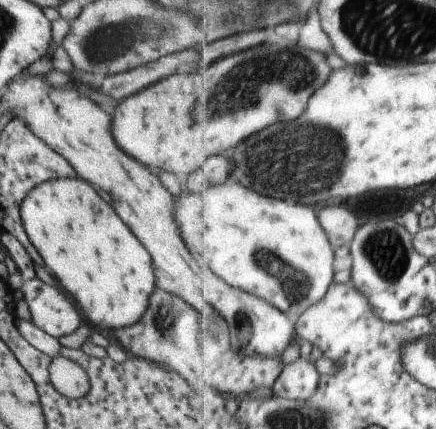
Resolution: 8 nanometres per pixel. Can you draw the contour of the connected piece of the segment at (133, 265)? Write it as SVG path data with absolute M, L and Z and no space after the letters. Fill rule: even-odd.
M78 179L46 181L27 193L20 205L20 215L24 229L48 272L76 299L84 315L94 325L115 331L140 321L156 287L150 252L88 183Z

